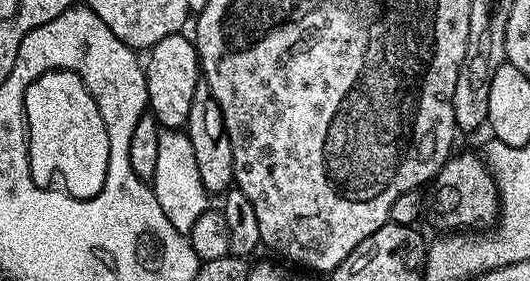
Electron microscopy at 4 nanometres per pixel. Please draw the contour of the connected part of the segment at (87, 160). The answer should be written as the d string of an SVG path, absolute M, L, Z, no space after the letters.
M49 70L26 86L24 117L30 139L30 175L39 184L66 182L65 193L71 198L94 198L102 191L110 163L110 137L100 116L96 100L88 92L79 74L71 70Z

